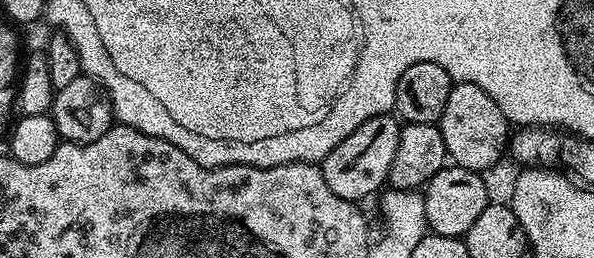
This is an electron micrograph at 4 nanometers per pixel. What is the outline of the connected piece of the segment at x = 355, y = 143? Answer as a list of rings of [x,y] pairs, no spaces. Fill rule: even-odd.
[[[387,113],[364,121],[364,125],[356,129],[356,133],[348,133],[348,137],[344,137],[344,141],[340,141],[340,145],[336,145],[336,149],[332,149],[332,153],[328,153],[328,157],[321,161],[320,166],[324,181],[328,181],[328,189],[332,189],[336,197],[355,201],[363,201],[369,195],[377,196],[390,178],[401,132],[399,120],[393,114]]]

